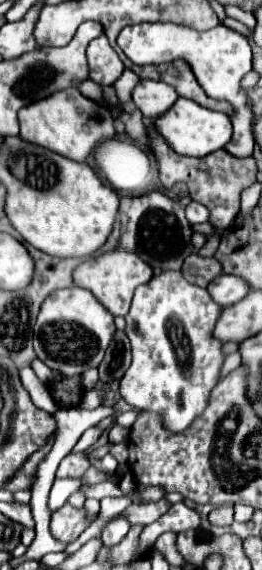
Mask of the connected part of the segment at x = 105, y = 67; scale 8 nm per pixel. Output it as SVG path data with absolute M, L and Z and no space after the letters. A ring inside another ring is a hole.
M105 36L95 38L87 48L87 66L89 78L99 86L111 86L123 74L123 62L109 46Z

